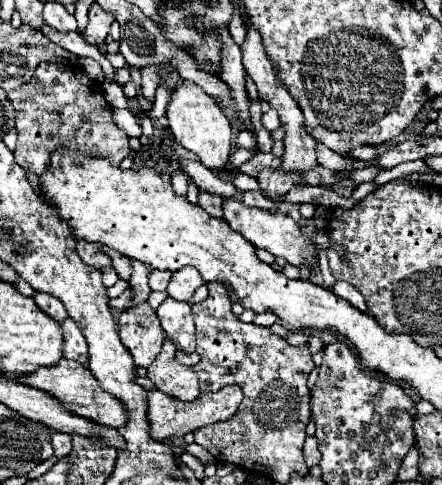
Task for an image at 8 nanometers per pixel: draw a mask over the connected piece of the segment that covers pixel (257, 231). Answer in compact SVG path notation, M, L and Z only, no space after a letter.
M232 199L224 201L223 217L234 231L240 231L256 249L266 249L274 257L284 257L294 267L306 265L312 271L314 265L318 263L318 253L332 245L330 235L324 229L318 229L310 237L310 235L302 233L298 223L292 221L288 215L272 213L272 211L264 211L264 209L256 209L256 207L246 207L242 201L232 201Z

